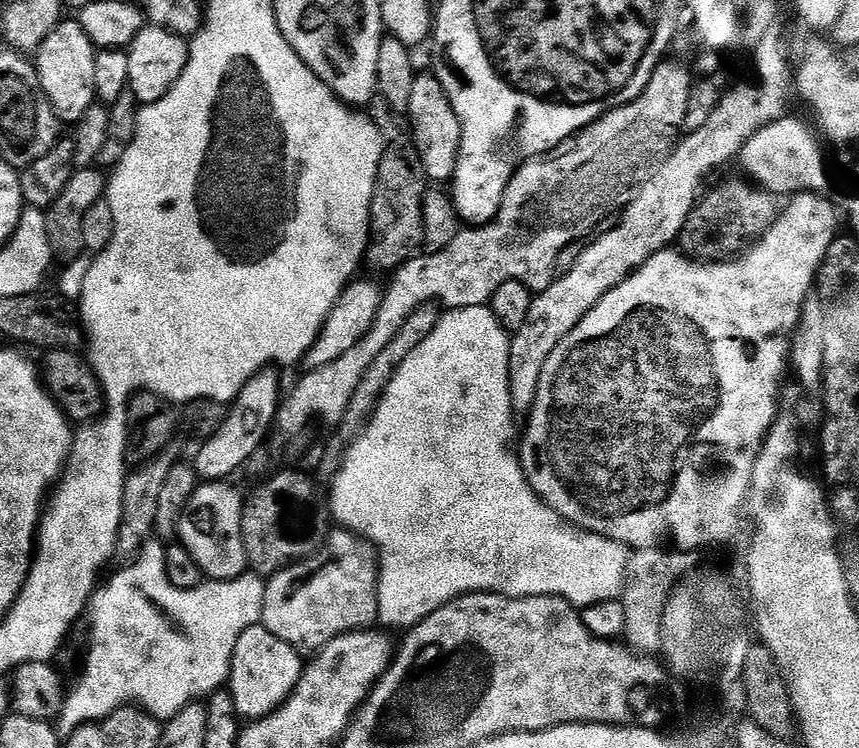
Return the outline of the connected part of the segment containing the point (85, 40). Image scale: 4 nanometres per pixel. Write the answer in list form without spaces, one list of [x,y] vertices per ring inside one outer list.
[[[61,19],[60,25],[45,38],[34,56],[36,73],[42,82],[42,90],[48,96],[56,119],[65,125],[74,126],[97,103],[95,88],[95,60],[98,49],[79,19]]]

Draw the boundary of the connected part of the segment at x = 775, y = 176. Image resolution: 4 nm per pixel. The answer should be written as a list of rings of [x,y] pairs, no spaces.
[[[785,114],[773,124],[767,124],[765,128],[758,130],[758,134],[744,143],[738,157],[738,164],[744,167],[743,175],[777,198],[791,198],[802,192],[823,193],[823,188],[828,184],[825,145],[818,139],[817,133],[805,124],[795,120],[792,114]]]

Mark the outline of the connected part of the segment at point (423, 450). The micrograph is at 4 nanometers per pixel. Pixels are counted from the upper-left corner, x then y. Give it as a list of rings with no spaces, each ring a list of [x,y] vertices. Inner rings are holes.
[[[485,306],[482,308],[453,308],[445,311],[439,317],[437,325],[434,326],[430,334],[426,337],[417,348],[405,358],[400,366],[396,368],[396,373],[393,374],[392,381],[386,386],[377,402],[376,410],[372,415],[372,419],[366,425],[362,438],[356,439],[352,444],[348,445],[346,453],[343,455],[338,473],[331,481],[332,485],[332,500],[330,496],[330,516],[333,521],[336,520],[341,529],[349,532],[354,532],[358,536],[364,537],[378,553],[378,567],[380,570],[380,585],[378,586],[378,606],[380,607],[378,613],[379,623],[384,623],[385,629],[388,628],[404,628],[403,630],[411,629],[413,626],[420,623],[430,614],[434,614],[442,606],[446,606],[452,600],[458,600],[461,596],[470,596],[473,594],[495,594],[497,596],[561,596],[562,599],[567,600],[573,606],[587,606],[589,604],[597,604],[598,602],[606,602],[607,600],[615,600],[624,591],[624,575],[626,574],[626,566],[628,565],[628,558],[630,555],[629,549],[625,545],[620,544],[616,540],[608,540],[604,536],[595,536],[593,532],[585,532],[582,528],[577,528],[575,524],[569,524],[556,513],[553,508],[546,506],[536,497],[535,490],[530,486],[530,482],[526,478],[524,468],[520,464],[519,455],[514,451],[508,443],[512,440],[512,423],[514,417],[512,415],[512,399],[510,398],[510,350],[512,349],[512,342],[509,333],[505,332],[504,327],[498,322],[498,318],[494,318],[491,307]]]

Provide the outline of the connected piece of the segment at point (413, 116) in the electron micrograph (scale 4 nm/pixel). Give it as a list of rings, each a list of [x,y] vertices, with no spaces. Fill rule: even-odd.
[[[435,74],[417,75],[414,90],[410,90],[406,119],[412,123],[410,135],[422,158],[425,177],[429,181],[451,181],[452,177],[456,175],[456,163],[460,157],[460,119],[442,82]]]

